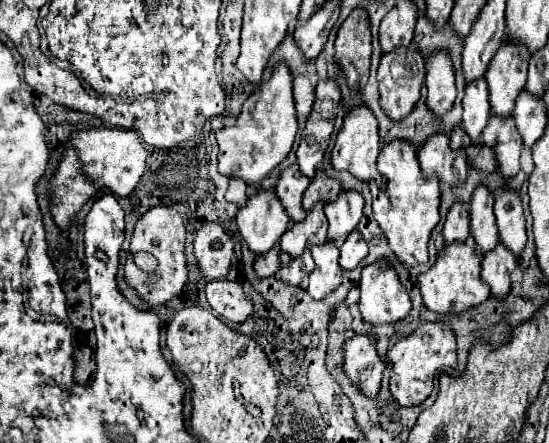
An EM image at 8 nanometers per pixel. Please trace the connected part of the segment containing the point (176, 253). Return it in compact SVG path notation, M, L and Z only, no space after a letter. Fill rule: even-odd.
M156 205L152 209L148 209L138 219L132 241L130 241L130 255L128 257L132 257L138 251L148 251L158 259L158 267L152 273L144 273L142 269L134 267L132 259L128 259L126 281L128 281L130 287L134 287L140 293L140 297L150 307L156 307L156 305L162 305L162 303L171 300L178 295L178 291L188 281L188 261L186 261L186 253L184 253L184 243L186 243L187 235L186 217L182 217L176 209L166 207L166 205Z

